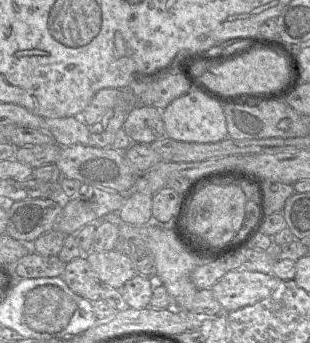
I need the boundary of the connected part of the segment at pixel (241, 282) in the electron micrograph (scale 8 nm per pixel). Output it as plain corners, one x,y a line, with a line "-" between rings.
233,270
226,272
212,286
211,291
223,313
229,313
269,297
280,285
280,281
272,274

